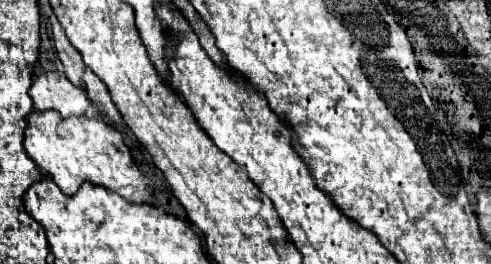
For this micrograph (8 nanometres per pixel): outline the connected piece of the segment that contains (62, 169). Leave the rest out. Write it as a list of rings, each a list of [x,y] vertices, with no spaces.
[[[35,111],[29,117],[29,125],[23,141],[29,157],[47,173],[65,195],[75,195],[77,189],[89,181],[103,185],[119,193],[129,203],[153,203],[155,187],[151,179],[133,161],[129,147],[125,145],[121,133],[101,119],[89,117],[67,117],[55,115],[53,111]]]

